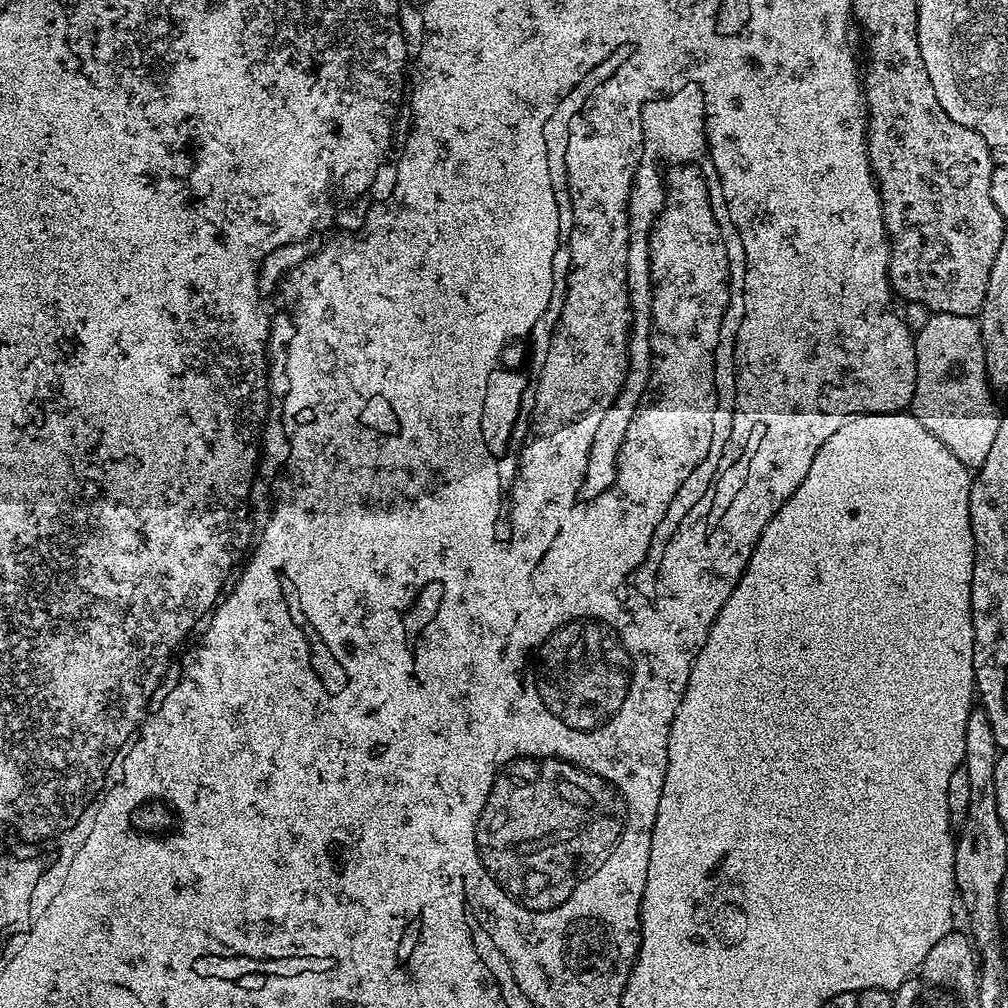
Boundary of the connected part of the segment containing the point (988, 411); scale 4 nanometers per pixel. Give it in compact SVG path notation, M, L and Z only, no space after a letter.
M938 312L929 315L925 328L915 333L916 389L912 415L969 470L979 470L994 446L1001 413L992 405L988 376L984 373L984 351L980 325L971 316Z

